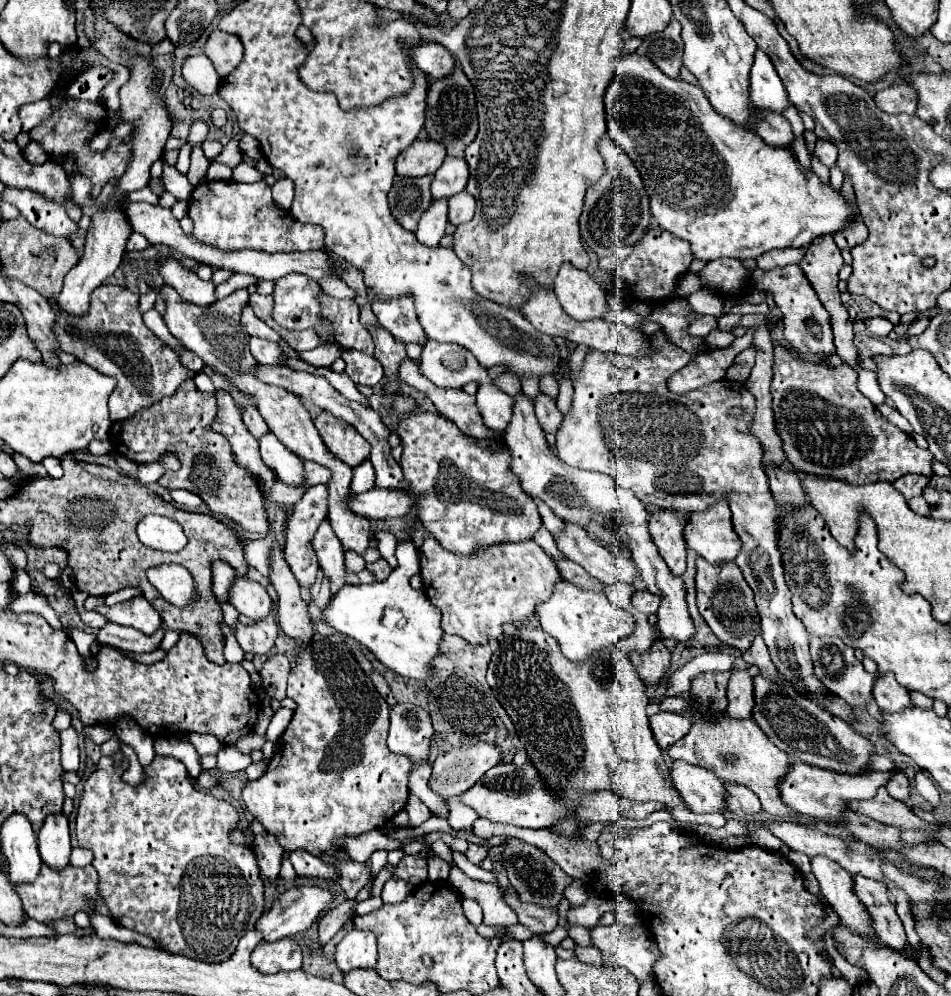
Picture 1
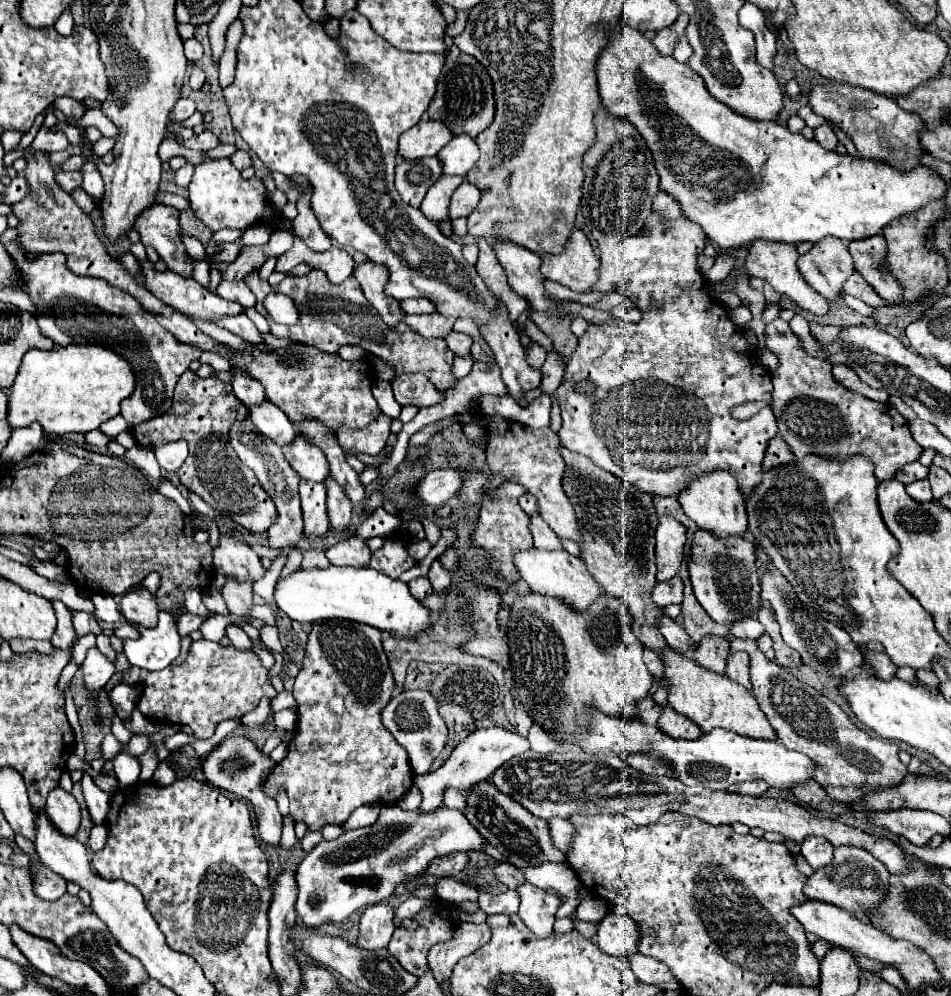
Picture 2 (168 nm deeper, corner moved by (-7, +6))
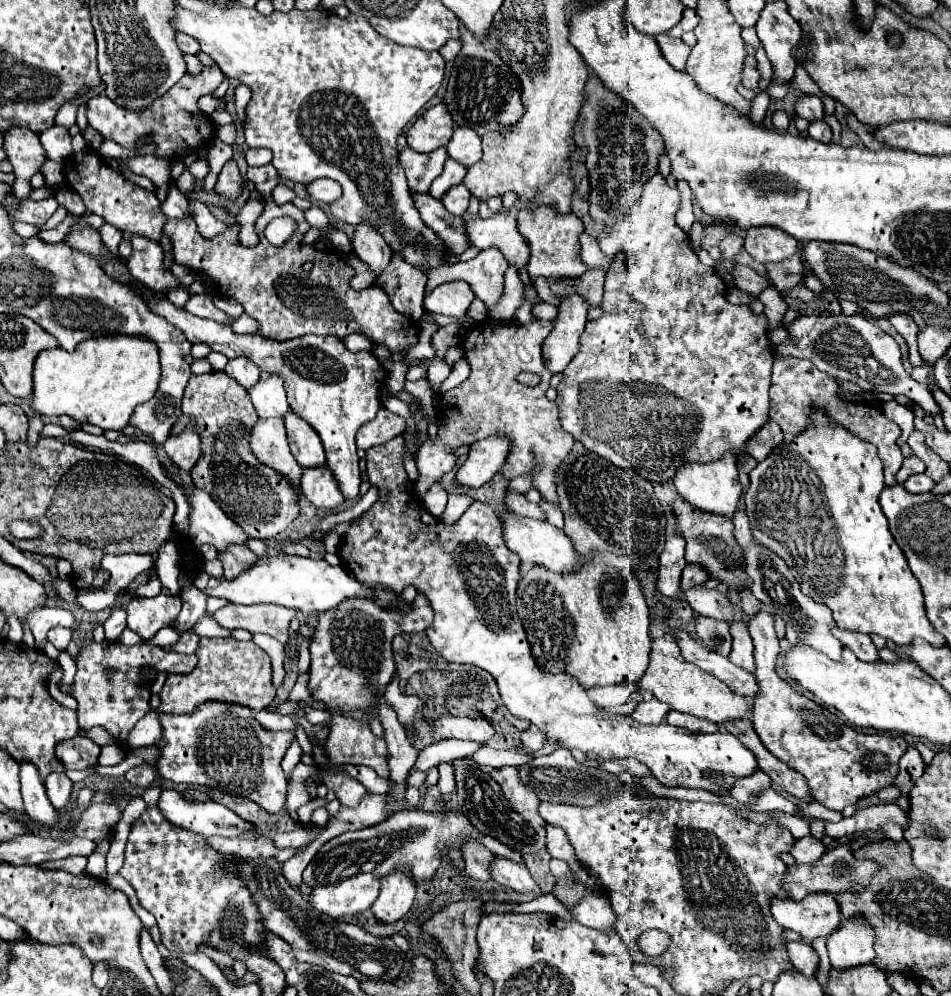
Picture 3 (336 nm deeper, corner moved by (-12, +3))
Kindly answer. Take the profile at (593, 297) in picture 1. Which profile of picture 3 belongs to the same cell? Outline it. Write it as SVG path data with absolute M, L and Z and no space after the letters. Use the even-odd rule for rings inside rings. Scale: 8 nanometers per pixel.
M550 205L538 207L538 209L522 209L518 213L518 229L528 239L532 257L528 263L528 275L530 277L546 277L546 279L562 279L562 277L580 277L588 271L586 263L582 261L582 247L580 247L580 235L584 233L582 221L574 215L558 215L550 209Z

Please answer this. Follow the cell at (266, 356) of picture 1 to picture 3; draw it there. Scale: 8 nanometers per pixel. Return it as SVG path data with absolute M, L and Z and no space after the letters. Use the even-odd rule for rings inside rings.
M192 295L190 301L186 303L186 311L204 319L214 319L218 323L226 323L228 315L224 311L220 311L214 303L210 295Z

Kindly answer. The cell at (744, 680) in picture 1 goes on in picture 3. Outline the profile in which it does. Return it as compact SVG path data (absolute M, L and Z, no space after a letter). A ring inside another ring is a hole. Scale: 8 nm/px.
M732 623L730 627L734 645L732 645L732 653L728 655L728 659L734 665L740 665L742 669L746 669L748 673L754 673L754 657L752 657L752 639L748 635L748 629L744 623Z

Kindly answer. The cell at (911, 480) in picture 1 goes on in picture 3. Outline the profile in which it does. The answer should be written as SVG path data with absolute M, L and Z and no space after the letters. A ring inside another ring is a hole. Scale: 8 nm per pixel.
M908 457L908 459L904 459L904 465L900 467L900 471L896 473L896 481L904 483L908 477L924 473L924 469L926 469L926 465L918 457Z

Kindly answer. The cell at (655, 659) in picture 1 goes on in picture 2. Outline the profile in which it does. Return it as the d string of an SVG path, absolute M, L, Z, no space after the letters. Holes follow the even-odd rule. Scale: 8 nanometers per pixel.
M561 448L559 452L567 464L563 474L563 490L571 500L579 522L581 560L605 592L619 596L629 606L635 620L635 636L643 642L643 646L661 654L667 644L655 628L655 622L663 616L663 608L655 606L651 600L651 590L657 584L655 528L659 524L651 494L643 494L629 482L615 478L615 474L599 468L587 456L575 454L567 448Z

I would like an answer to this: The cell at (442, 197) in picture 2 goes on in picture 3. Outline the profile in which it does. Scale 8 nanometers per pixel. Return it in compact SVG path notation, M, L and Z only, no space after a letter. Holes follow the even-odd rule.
M448 159L446 165L444 165L442 175L432 183L430 195L432 195L434 199L442 199L442 195L444 195L450 187L462 183L464 175L466 175L466 167L460 165L460 163L456 163L456 161L452 161L452 159Z

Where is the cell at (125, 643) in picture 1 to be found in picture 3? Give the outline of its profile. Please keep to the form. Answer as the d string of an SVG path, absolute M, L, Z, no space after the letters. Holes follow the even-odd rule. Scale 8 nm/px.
M228 603L224 609L216 611L212 617L226 629L246 629L250 633L266 633L280 643L288 641L288 627L294 609L280 605L234 605Z

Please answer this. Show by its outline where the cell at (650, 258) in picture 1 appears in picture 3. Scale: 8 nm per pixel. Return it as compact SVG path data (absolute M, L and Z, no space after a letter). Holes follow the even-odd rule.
M654 175L648 185L644 187L642 199L638 205L632 207L630 217L628 217L628 225L626 231L622 235L622 251L626 255L628 261L628 279L622 285L622 289L634 299L638 301L644 309L642 311L632 311L632 313L620 313L620 315L602 315L600 319L588 321L586 329L580 337L580 349L576 353L576 357L570 361L570 365L564 369L562 381L558 383L558 409L560 409L560 421L566 433L570 433L576 441L580 441L586 449L590 449L592 453L608 459L612 465L616 465L616 455L624 457L630 463L630 469L640 473L640 477L644 477L646 481L652 483L666 483L670 481L676 471L680 467L684 467L686 463L692 461L700 461L700 463L712 463L718 461L720 457L724 457L724 453L746 453L746 443L748 437L752 437L752 433L760 431L760 427L764 427L770 417L768 417L768 409L770 409L770 399L768 399L768 389L772 385L772 343L768 339L766 333L766 319L764 315L754 317L752 311L748 309L748 305L732 305L726 299L726 285L724 281L716 275L716 271L708 265L702 265L698 255L694 253L694 249L690 247L690 237L686 231L682 231L676 225L674 213L678 211L680 205L680 191L668 187L668 183L662 179L662 175Z

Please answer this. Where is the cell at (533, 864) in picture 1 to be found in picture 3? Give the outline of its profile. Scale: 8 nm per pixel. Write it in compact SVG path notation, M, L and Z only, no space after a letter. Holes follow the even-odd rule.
M456 759L452 763L456 775L456 799L460 811L484 835L496 837L520 855L538 855L546 847L546 821L542 821L536 793L518 779L516 767L482 767L478 763Z

